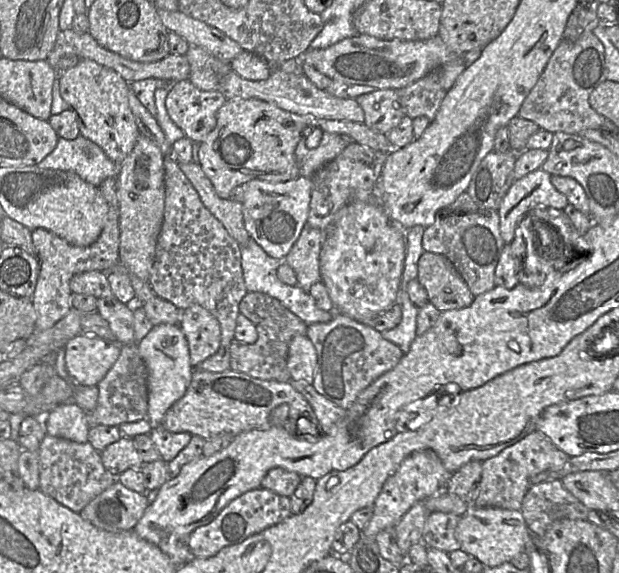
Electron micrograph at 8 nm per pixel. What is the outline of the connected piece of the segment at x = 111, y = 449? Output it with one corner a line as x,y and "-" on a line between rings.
121,437
108,445
100,456
105,469
114,475
120,475
128,469
141,469
144,464
134,446
133,438
129,437

